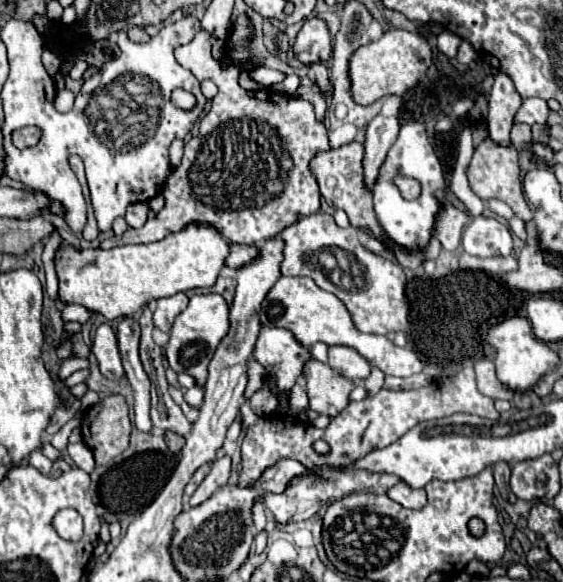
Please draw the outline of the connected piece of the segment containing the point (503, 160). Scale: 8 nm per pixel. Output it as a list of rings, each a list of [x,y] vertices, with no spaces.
[[[525,123],[513,125],[513,129],[511,129],[511,139],[513,139],[513,145],[511,145],[511,147],[495,145],[491,139],[483,141],[483,143],[475,149],[475,153],[473,153],[473,159],[471,159],[469,169],[467,169],[467,177],[469,177],[471,189],[473,189],[481,199],[497,197],[497,199],[505,201],[505,203],[513,209],[515,217],[519,217],[523,223],[529,223],[531,217],[533,217],[533,211],[529,209],[525,197],[521,195],[521,181],[519,181],[519,149],[531,141],[531,127],[525,125]]]

